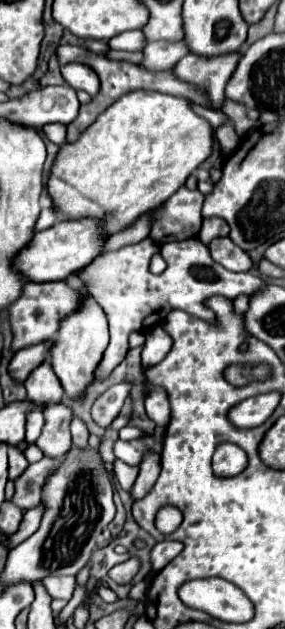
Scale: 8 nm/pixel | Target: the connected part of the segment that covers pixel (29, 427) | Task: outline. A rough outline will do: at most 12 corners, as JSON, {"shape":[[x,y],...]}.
{"shape":[[42,412],[26,416],[26,440],[36,442],[44,416]]}

